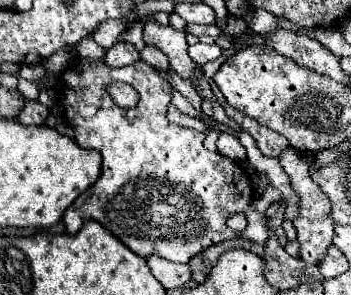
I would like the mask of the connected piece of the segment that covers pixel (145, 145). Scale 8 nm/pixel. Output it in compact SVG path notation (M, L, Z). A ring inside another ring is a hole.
M79 58L73 66L69 66L59 78L59 98L65 110L65 118L75 132L75 142L83 148L99 150L103 156L103 168L99 180L83 192L67 210L65 210L65 226L69 234L79 232L79 218L97 220L111 234L115 234L125 246L129 246L135 254L149 258L153 254L169 260L187 264L193 256L209 248L211 244L235 238L235 232L227 226L227 218L233 212L247 212L247 228L237 236L253 238L255 242L265 242L269 236L269 216L265 212L257 212L253 208L253 188L251 178L235 160L209 152L203 146L205 134L181 128L167 120L167 106L171 104L171 86L159 72L147 66L143 60L123 68L109 68L103 60L87 60ZM113 82L127 82L139 94L139 102L135 108L121 108L113 102L107 92L107 86Z

